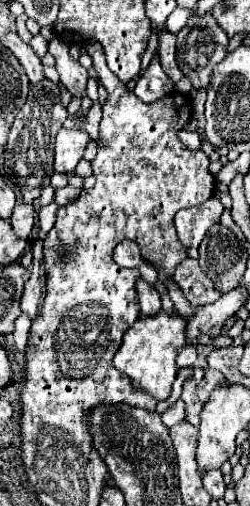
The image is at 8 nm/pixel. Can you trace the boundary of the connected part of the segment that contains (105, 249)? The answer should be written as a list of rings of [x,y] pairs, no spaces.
[[[98,43],[86,45],[88,55],[94,61],[94,69],[108,91],[106,103],[102,105],[104,117],[100,121],[98,135],[98,153],[92,161],[96,173],[96,185],[88,191],[82,191],[80,197],[56,211],[56,223],[44,239],[44,265],[46,265],[46,299],[40,309],[40,317],[34,319],[30,327],[30,339],[26,347],[26,367],[24,369],[24,387],[22,387],[22,455],[30,461],[32,455],[46,457],[56,455],[62,447],[66,427],[88,427],[84,419],[86,411],[98,403],[130,403],[146,411],[156,409],[156,401],[146,393],[138,391],[126,375],[116,371],[112,357],[122,343],[124,331],[140,317],[138,299],[136,299],[136,279],[140,279],[138,269],[120,267],[114,261],[114,247],[124,239],[132,237],[142,251],[142,261],[164,271],[172,281],[174,269],[188,257],[186,247],[176,237],[174,215],[176,211],[192,205],[200,205],[214,195],[216,179],[208,171],[210,159],[204,151],[192,151],[180,143],[178,133],[190,123],[192,101],[188,95],[174,91],[154,103],[142,103],[126,84],[118,87],[118,79],[106,67],[102,47]]]

